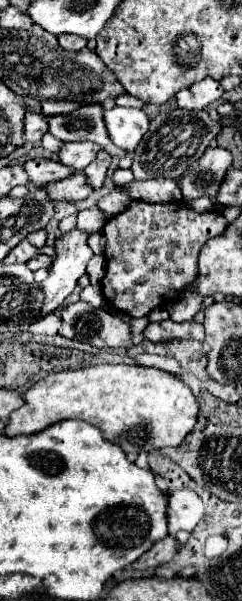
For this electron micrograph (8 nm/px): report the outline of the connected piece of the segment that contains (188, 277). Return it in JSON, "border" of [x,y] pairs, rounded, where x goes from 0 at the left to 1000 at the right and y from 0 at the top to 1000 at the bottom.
{"border":[[[554,334],[512,354],[463,361],[421,388],[438,394],[438,458],[421,484],[463,511],[537,527],[612,527],[636,511],[702,507],[818,464],[818,424],[851,401],[934,381],[909,354],[802,354],[760,334],[628,341]]]}

